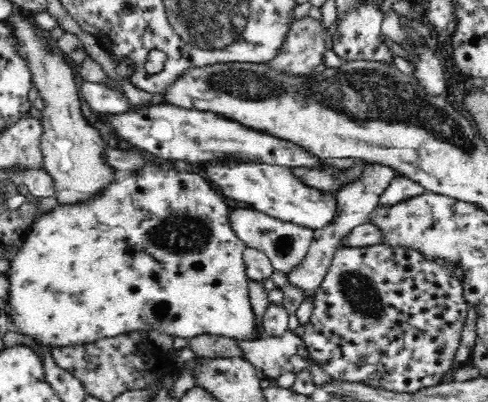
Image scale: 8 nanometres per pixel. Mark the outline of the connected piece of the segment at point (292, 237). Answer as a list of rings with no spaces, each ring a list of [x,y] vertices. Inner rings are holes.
[[[235,207],[232,210],[232,226],[248,247],[256,247],[265,251],[267,258],[273,263],[276,271],[283,274],[298,265],[308,253],[314,240],[315,229],[295,223],[281,221],[270,215],[251,210],[249,208]]]

